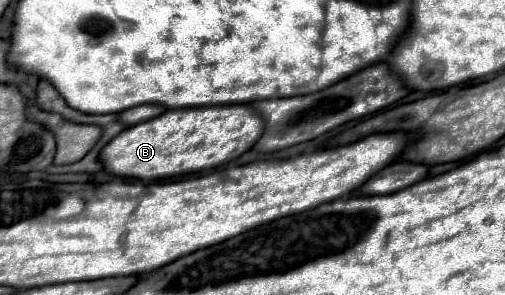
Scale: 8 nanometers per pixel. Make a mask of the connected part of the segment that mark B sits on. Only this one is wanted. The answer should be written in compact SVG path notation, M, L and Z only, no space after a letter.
M251 105L169 109L151 121L121 131L103 147L101 161L113 175L155 181L215 169L249 151L259 137L261 115Z

